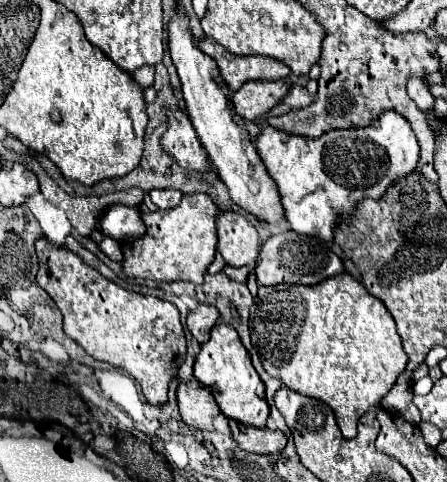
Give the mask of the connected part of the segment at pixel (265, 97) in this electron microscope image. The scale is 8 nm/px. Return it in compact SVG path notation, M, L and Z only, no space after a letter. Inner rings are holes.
M247 81L239 91L231 93L231 101L239 117L255 121L283 99L287 87L287 81Z

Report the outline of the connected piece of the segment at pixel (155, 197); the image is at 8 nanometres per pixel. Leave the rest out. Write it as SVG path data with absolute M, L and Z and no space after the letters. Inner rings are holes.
M153 189L149 191L149 197L159 209L173 209L181 201L183 193L177 189Z

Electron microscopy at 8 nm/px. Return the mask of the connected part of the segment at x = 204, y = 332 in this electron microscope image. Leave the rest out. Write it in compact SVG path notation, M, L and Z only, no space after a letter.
M199 305L187 315L187 327L199 343L205 343L209 341L209 331L213 329L213 325L219 323L219 319L221 315L213 305Z

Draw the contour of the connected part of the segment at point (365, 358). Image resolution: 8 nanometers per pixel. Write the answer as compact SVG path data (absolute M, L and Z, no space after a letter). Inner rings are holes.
M339 273L317 285L259 287L255 303L251 305L249 327L253 347L259 353L265 371L271 377L281 379L293 391L325 401L335 411L337 425L347 439L357 435L359 417L367 409L379 405L407 365L407 355L401 347L393 315L349 273Z

